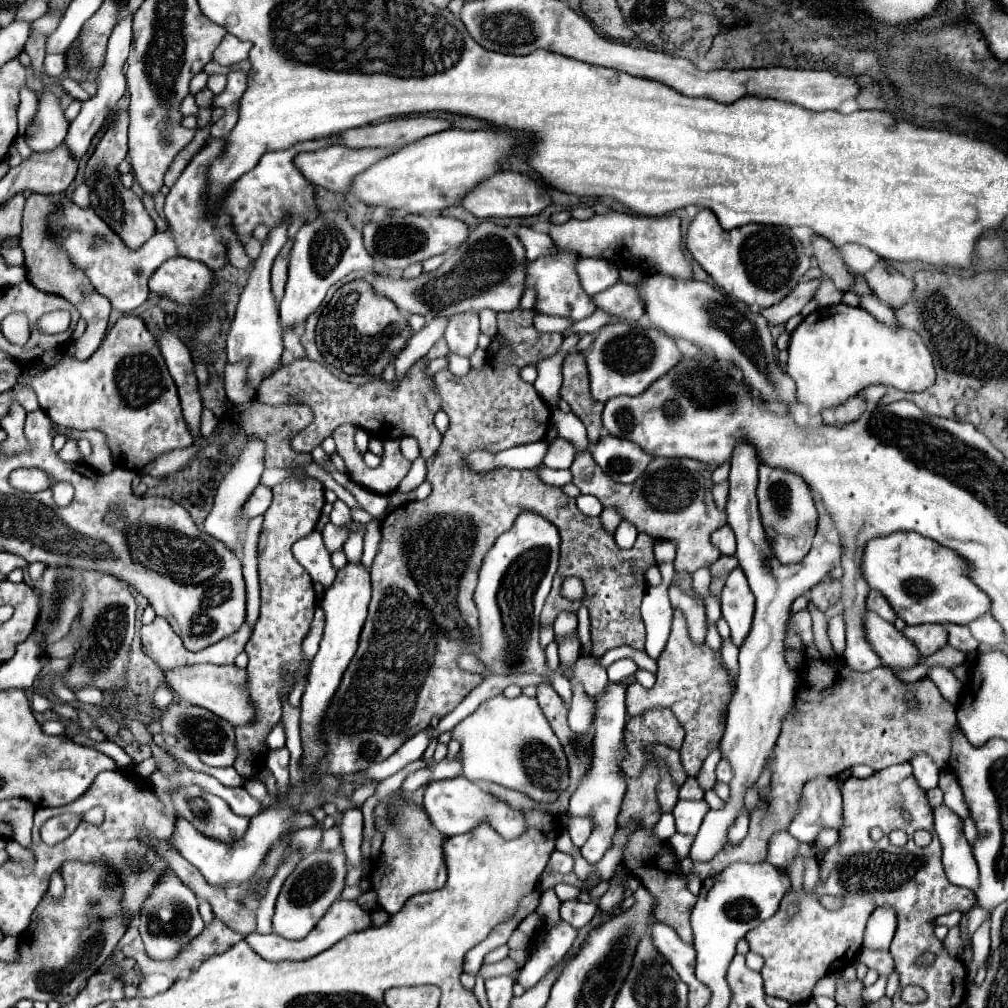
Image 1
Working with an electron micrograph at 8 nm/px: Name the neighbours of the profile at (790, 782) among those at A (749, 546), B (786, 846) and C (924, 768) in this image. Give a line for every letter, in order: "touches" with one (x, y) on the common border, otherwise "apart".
A: touches (781, 726)
B: touches (770, 840)
C: touches (930, 759)

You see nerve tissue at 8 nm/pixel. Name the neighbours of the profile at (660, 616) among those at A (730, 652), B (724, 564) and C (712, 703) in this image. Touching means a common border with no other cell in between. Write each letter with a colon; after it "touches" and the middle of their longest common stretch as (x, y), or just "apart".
A: apart
B: apart
C: touches (669, 633)

